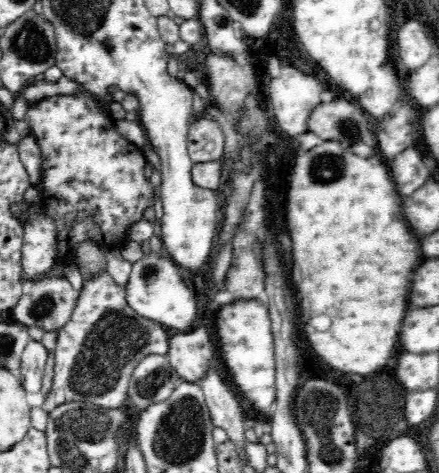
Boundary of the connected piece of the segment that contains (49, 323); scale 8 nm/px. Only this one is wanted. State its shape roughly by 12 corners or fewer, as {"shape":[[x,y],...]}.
{"shape":[[68,279],[29,283],[11,311],[50,331],[68,323],[78,299]]}

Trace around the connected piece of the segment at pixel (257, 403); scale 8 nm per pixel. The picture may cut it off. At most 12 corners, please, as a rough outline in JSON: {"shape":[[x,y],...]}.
{"shape":[[226,299],[221,355],[241,399],[271,413],[275,350],[268,307]]}

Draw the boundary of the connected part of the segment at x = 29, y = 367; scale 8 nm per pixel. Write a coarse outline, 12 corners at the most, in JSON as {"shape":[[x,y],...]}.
{"shape":[[28,338],[19,380],[25,393],[40,392],[48,350]]}

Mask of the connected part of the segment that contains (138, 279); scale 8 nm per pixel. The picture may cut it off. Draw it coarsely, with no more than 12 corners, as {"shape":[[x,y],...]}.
{"shape":[[163,253],[132,263],[125,297],[143,318],[184,333],[194,289]]}

